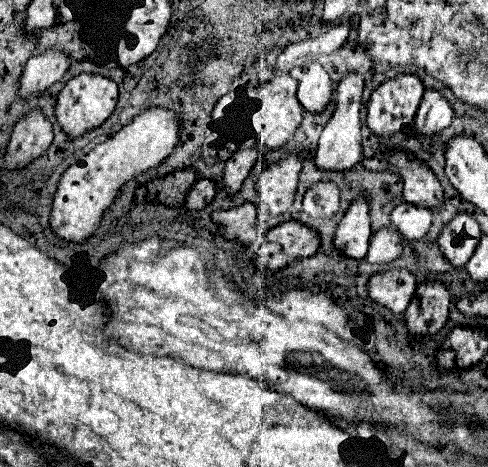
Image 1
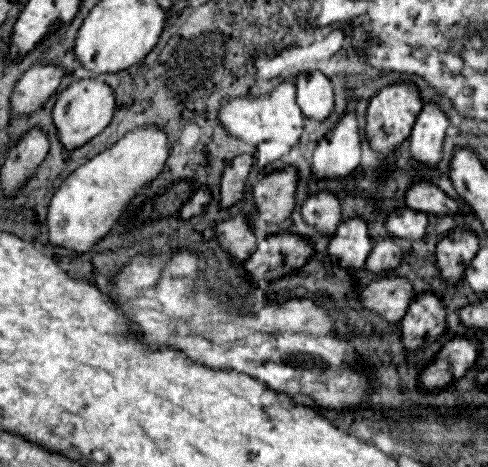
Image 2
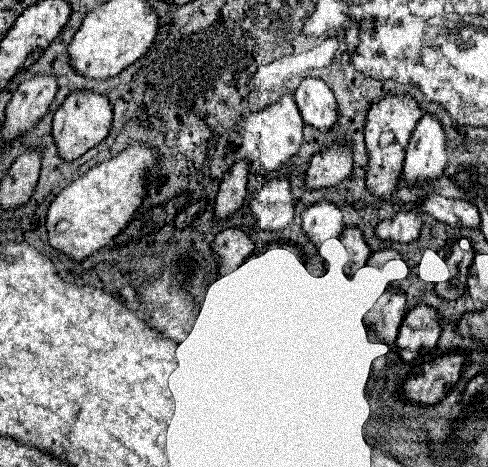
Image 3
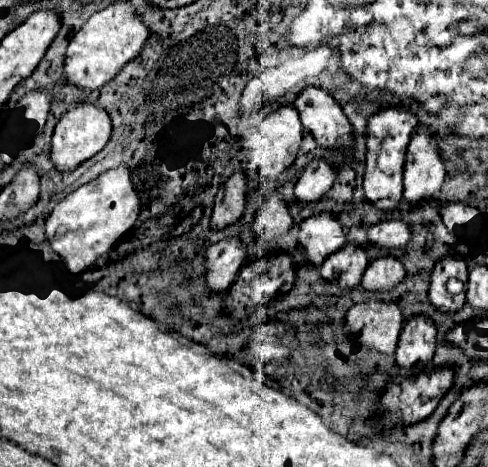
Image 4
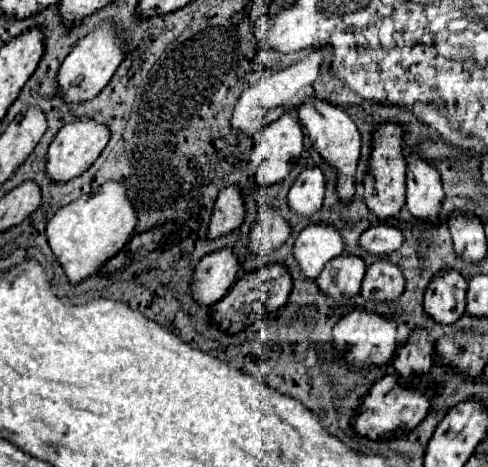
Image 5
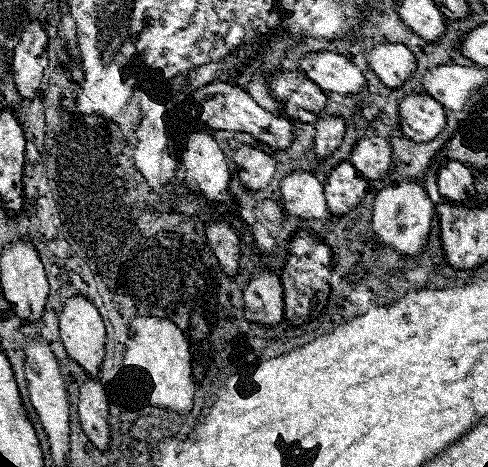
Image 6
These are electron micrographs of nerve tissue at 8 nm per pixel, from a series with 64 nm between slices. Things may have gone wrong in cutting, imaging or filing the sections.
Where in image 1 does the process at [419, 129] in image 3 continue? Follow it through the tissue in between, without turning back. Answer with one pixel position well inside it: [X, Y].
[435, 114]

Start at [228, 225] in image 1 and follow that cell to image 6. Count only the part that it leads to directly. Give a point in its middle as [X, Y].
[263, 296]

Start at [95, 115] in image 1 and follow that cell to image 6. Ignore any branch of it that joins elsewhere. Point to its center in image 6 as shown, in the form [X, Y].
[81, 327]

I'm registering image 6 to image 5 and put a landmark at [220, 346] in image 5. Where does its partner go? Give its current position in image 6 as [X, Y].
[321, 319]

